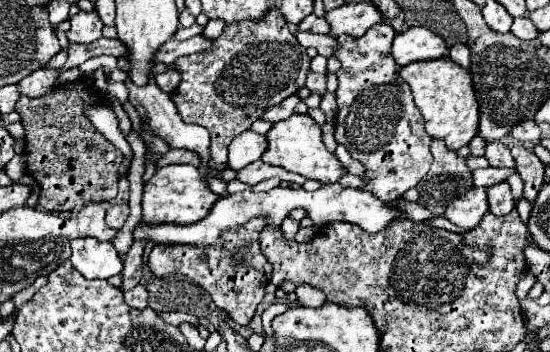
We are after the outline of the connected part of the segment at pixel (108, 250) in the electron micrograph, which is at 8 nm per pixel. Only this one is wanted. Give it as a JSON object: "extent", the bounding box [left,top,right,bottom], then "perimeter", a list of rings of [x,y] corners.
{"extent":[70,237,122,279],"perimeter":[[[86,237],[70,243],[72,265],[86,279],[110,279],[122,271],[122,259],[112,243]]]}

